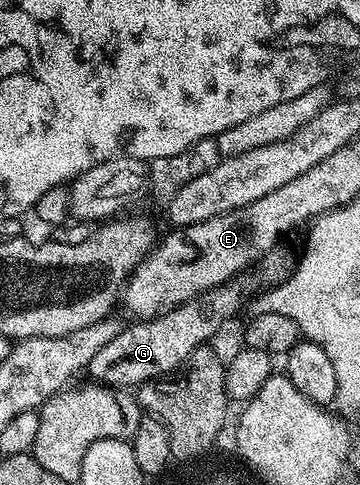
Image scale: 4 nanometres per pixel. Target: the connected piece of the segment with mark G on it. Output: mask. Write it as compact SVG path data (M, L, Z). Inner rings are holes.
M274 249L262 255L251 273L228 279L223 285L204 291L196 299L173 307L156 319L133 321L130 327L122 326L116 337L103 345L90 361L88 378L107 387L133 389L148 383L150 379L159 379L176 371L194 349L206 346L212 340L209 338L244 305L249 294L252 296L262 285L281 283L289 276L295 266L295 259L281 250Z

